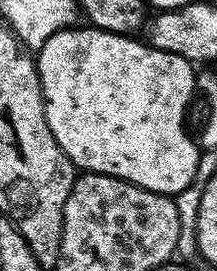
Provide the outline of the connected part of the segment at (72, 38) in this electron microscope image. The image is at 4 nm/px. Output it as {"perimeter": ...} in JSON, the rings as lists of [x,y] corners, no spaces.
{"perimeter":[[[69,26],[61,32],[54,33],[50,38],[46,38],[46,42],[39,48],[38,55],[35,57],[36,68],[40,72],[40,81],[44,91],[46,122],[50,122],[50,130],[54,134],[58,146],[62,146],[62,150],[72,159],[77,169],[113,176],[163,196],[179,197],[179,192],[186,191],[191,186],[192,180],[195,181],[197,179],[196,167],[200,161],[201,153],[197,141],[193,137],[191,140],[188,137],[187,130],[184,129],[184,115],[187,114],[188,103],[191,102],[192,96],[194,97],[196,92],[196,72],[192,61],[182,58],[178,54],[170,54],[169,52],[153,48],[151,44],[142,40],[140,42],[136,40],[138,38],[133,38],[132,36],[119,36],[113,32],[107,32],[101,28],[93,28],[91,26],[80,27]]]}

